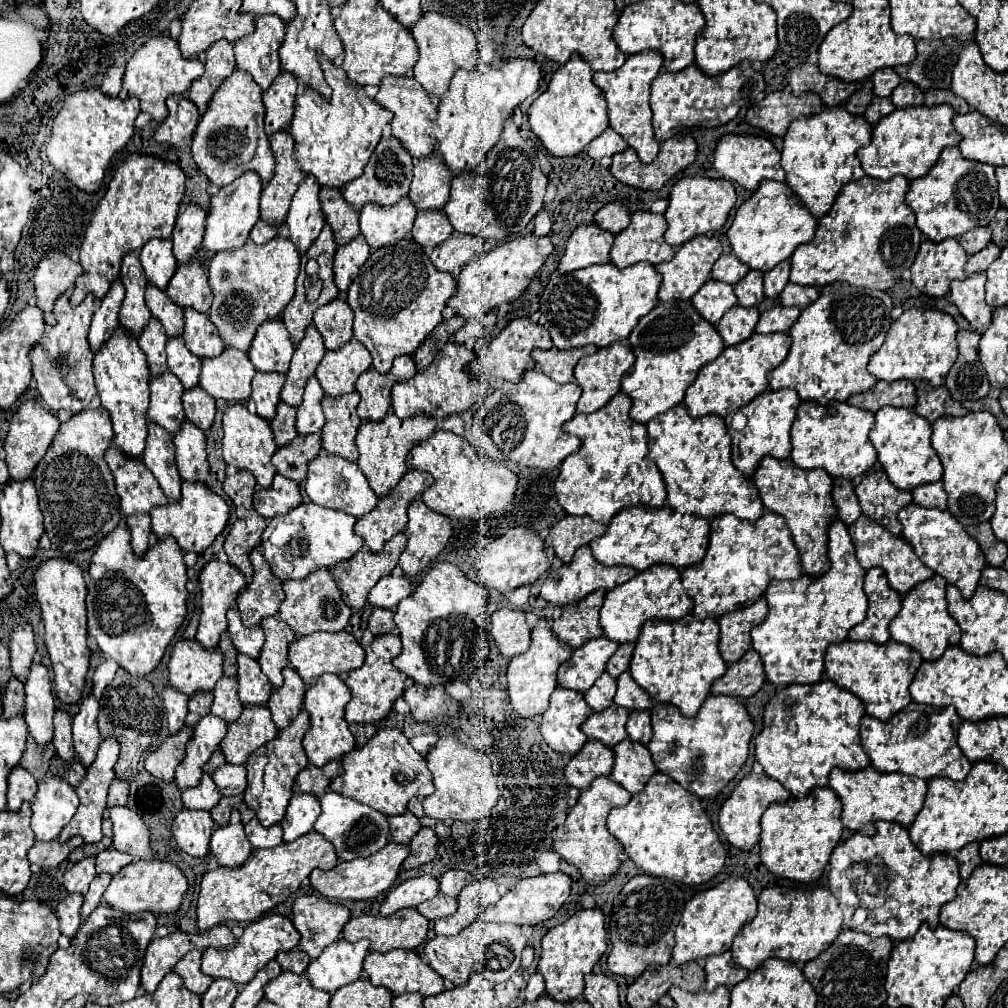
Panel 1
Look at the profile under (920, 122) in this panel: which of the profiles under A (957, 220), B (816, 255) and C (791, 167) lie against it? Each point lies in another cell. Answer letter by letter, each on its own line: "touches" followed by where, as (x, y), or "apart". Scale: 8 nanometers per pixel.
A: touches (934, 163)
B: touches (889, 178)
C: touches (861, 148)

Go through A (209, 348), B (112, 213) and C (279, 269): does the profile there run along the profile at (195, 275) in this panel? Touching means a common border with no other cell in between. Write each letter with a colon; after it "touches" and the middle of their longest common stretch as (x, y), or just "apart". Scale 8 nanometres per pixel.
A: touches (196, 309)
B: apart
C: touches (210, 288)

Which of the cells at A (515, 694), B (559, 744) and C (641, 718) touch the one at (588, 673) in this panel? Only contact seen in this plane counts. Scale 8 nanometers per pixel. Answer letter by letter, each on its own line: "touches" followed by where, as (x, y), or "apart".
A: touches (559, 666)
B: touches (570, 688)
C: apart

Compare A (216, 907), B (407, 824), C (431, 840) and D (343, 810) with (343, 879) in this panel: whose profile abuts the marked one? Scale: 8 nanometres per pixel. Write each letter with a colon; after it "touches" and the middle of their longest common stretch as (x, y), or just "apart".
A: touches (321, 868)
B: touches (399, 842)
C: touches (406, 857)
D: touches (365, 856)

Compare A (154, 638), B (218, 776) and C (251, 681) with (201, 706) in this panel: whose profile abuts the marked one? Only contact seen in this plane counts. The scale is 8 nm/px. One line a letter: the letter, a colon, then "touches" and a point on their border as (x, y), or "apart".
A: apart
B: apart
C: apart

